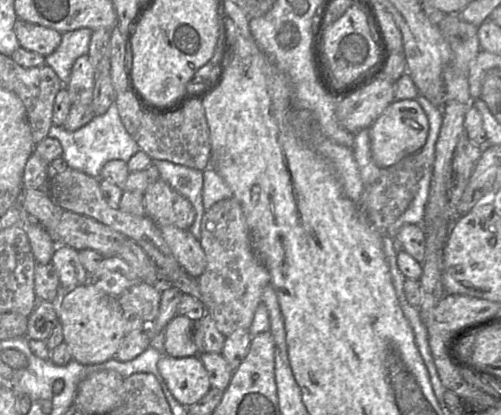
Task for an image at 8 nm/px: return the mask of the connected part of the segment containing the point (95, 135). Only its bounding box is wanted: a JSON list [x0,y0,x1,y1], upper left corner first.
[48,103,141,178]

